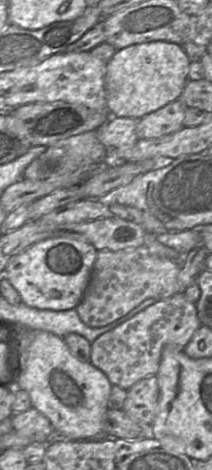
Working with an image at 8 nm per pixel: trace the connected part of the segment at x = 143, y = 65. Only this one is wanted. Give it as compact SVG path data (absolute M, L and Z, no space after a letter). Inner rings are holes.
M165 41L141 43L117 50L106 67L108 112L112 117L139 120L180 99L188 81L191 62L182 46Z

